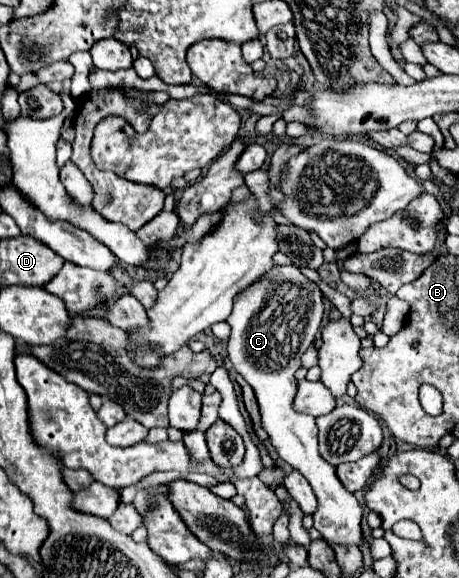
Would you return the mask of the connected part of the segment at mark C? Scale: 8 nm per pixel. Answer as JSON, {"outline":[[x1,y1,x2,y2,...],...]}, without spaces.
{"outline":[[273,265,265,275,261,275,255,283,251,283,243,293,235,297,233,313,225,319,231,325,229,345,227,353,235,367,235,371,253,387,259,411,261,411,261,427,269,435,271,445,275,447,277,455,289,463,295,471,299,471,309,485,313,487,319,509,313,515,315,529,325,537,327,543,341,543,341,545,359,545,361,543,361,505,349,493,343,489,343,483,339,483,339,477,335,477,335,467,327,465,323,457,319,457,317,449,317,429,315,429,315,417,297,413,293,409,293,399,297,393,297,379,293,377,295,371,301,367,301,355,311,347,323,319,323,295,315,283,311,283,295,265]]}

